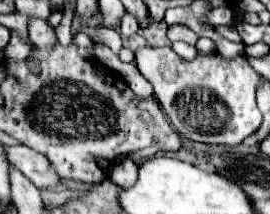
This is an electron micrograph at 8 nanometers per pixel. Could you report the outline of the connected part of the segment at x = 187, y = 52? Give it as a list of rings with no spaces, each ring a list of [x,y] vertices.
[[[173,42],[173,44],[171,44],[171,48],[173,48],[181,58],[185,58],[185,60],[191,60],[191,58],[195,58],[195,56],[197,56],[195,46],[185,44],[185,42]]]

